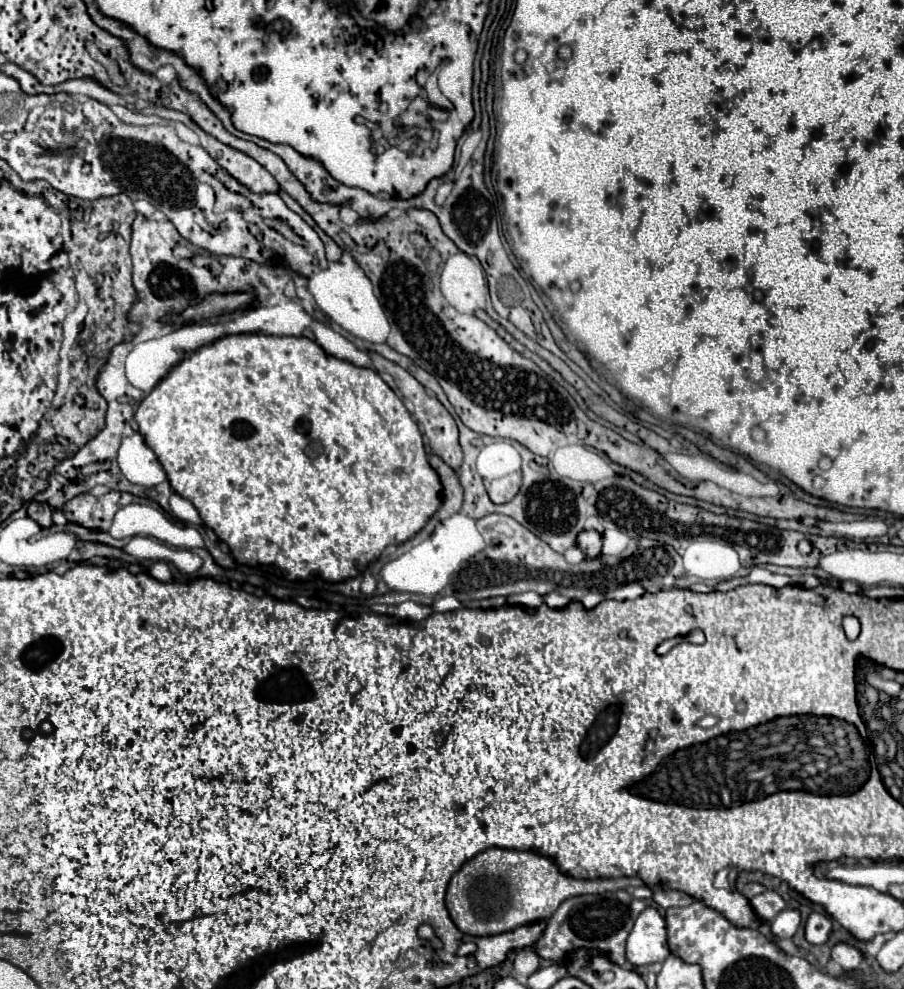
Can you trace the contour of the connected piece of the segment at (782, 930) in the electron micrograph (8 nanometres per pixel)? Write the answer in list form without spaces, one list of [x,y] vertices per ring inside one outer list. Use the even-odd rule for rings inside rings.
[[[784,909],[782,913],[776,915],[776,919],[770,923],[770,931],[778,941],[792,939],[796,929],[800,927],[800,913],[794,909]]]

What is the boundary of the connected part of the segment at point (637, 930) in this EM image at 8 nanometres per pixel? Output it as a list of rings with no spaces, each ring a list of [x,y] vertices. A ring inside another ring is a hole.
[[[646,907],[626,943],[626,959],[638,967],[638,965],[650,965],[656,961],[664,961],[670,955],[668,941],[666,941],[666,921],[660,915],[656,907]]]

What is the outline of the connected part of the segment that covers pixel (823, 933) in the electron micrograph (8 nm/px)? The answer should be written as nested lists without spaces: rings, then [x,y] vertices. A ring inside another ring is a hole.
[[[810,913],[806,919],[806,941],[816,945],[826,943],[830,929],[832,929],[832,921],[826,915]]]

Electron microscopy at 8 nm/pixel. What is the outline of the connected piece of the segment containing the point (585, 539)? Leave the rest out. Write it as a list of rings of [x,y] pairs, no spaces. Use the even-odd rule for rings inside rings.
[[[582,531],[578,535],[578,547],[582,549],[582,553],[588,559],[596,559],[600,555],[600,547],[602,547],[602,537],[598,531]]]

